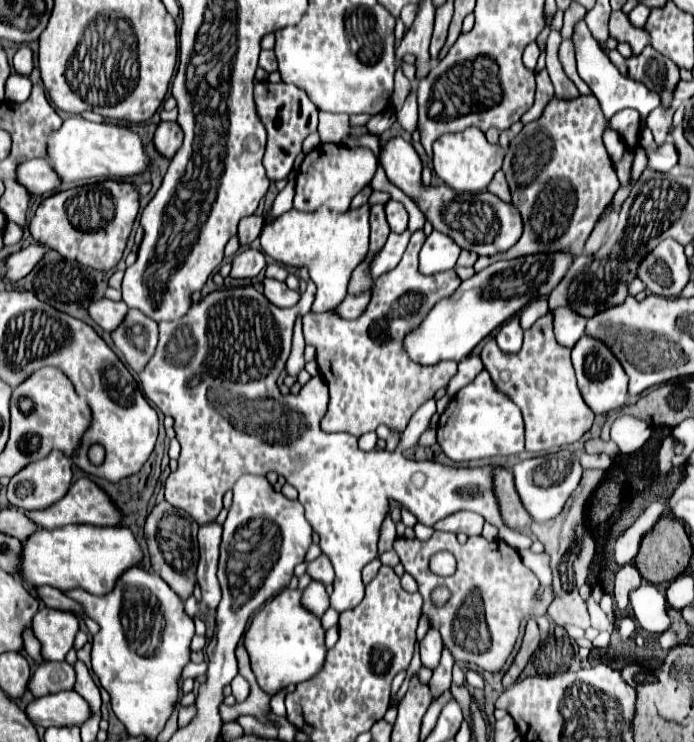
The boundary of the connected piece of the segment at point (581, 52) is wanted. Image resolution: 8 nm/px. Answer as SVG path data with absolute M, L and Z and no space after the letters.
M579 20L579 22L575 24L575 28L573 28L573 46L575 46L575 58L577 58L579 76L589 84L589 88L591 88L593 94L595 94L595 98L599 100L605 120L613 118L613 114L617 114L617 112L623 110L623 108L635 108L641 117L641 129L644 129L647 114L661 104L659 94L651 94L651 90L647 90L641 82L635 82L635 80L631 80L631 78L621 76L619 70L617 70L617 68L611 64L611 60L607 58L607 54L599 48L597 40L591 36L591 32L589 32L585 20Z

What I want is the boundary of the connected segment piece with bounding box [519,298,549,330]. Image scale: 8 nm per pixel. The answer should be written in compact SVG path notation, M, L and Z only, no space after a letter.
M537 298L537 300L529 302L529 306L523 308L523 310L519 312L519 318L521 318L521 326L523 326L523 330L531 328L531 326L535 324L535 320L537 320L539 316L545 316L547 312L549 312L549 308L547 308L547 300L545 300L545 298Z

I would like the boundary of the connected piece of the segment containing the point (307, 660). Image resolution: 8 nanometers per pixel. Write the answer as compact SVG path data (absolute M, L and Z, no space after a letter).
M299 590L279 592L255 614L243 636L243 646L249 652L251 670L257 678L257 684L269 696L287 688L291 682L305 682L311 678L311 674L317 674L325 662L327 648L321 620L307 614L307 610L299 606L299 598Z

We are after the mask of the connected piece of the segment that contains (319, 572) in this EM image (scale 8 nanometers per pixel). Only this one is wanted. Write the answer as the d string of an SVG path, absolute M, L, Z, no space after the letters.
M323 553L317 557L317 560L313 560L313 562L307 566L307 574L311 576L311 580L319 580L319 582L323 582L325 586L333 583L335 578L331 561Z

